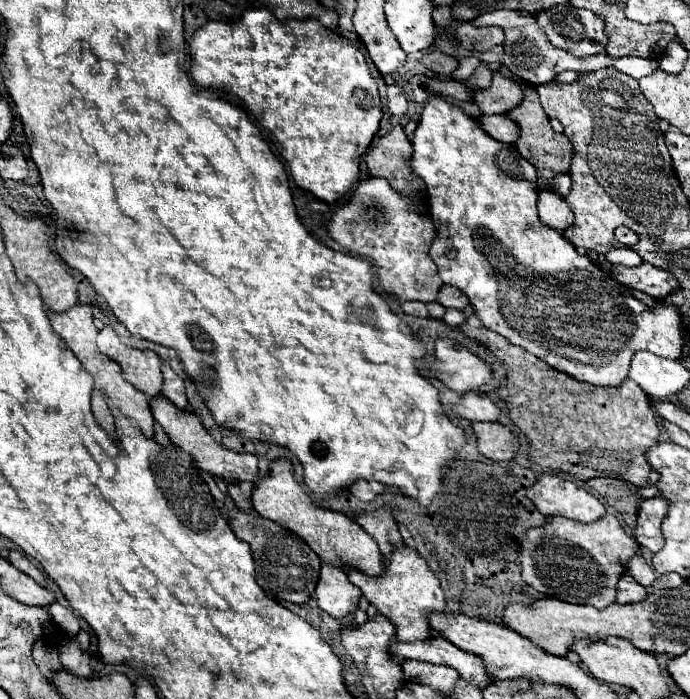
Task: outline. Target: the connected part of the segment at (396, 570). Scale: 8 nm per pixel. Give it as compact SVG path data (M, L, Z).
M399 546L387 562L385 574L379 578L367 578L357 570L349 570L349 580L361 588L363 596L383 614L397 630L397 642L427 642L433 638L429 626L429 612L445 612L445 594L437 576L429 570L427 562L411 548Z

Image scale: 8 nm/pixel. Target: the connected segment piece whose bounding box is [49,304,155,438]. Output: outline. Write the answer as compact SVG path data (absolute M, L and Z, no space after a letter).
M75 304L71 310L63 312L63 314L55 314L55 312L49 312L49 320L51 320L51 326L53 330L65 340L65 344L71 348L71 352L79 358L79 362L83 364L83 368L95 378L95 386L105 392L111 400L111 404L115 408L119 408L119 412L123 416L129 416L129 418L135 418L141 432L147 436L147 438L155 438L155 418L153 418L153 412L149 408L149 400L143 392L135 390L129 382L123 380L121 376L121 370L119 366L107 358L105 354L101 354L95 346L95 340L97 340L97 328L93 324L93 314L89 310L89 306L83 306L83 304Z

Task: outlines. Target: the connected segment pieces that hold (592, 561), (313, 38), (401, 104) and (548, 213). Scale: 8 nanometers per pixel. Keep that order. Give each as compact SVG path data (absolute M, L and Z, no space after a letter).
M605 514L589 524L553 516L549 524L531 528L523 540L523 580L537 592L557 600L607 608L615 602L617 582L621 574L627 572L629 560L639 552L641 546L625 532L623 524L613 514Z
M267 8L243 14L235 24L207 22L189 40L191 76L201 88L217 88L239 96L257 122L269 130L271 142L287 160L295 184L329 204L341 200L359 180L359 160L379 130L383 118L377 84L369 74L365 54L347 38L325 28L321 22L287 20L279 22Z
M397 84L387 86L387 98L389 98L389 110L391 110L391 114L403 116L407 112L407 104L409 102L407 102L401 86L397 86Z
M541 190L537 208L539 208L539 220L543 226L563 232L565 228L569 228L573 224L573 212L569 210L567 202L555 192Z

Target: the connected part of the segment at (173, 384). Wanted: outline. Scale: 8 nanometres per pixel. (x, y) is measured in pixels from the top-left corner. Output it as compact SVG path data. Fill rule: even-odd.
M163 364L161 370L163 370L163 378L165 378L161 396L167 398L171 404L175 404L179 410L187 410L187 396L185 396L183 380L167 364Z

